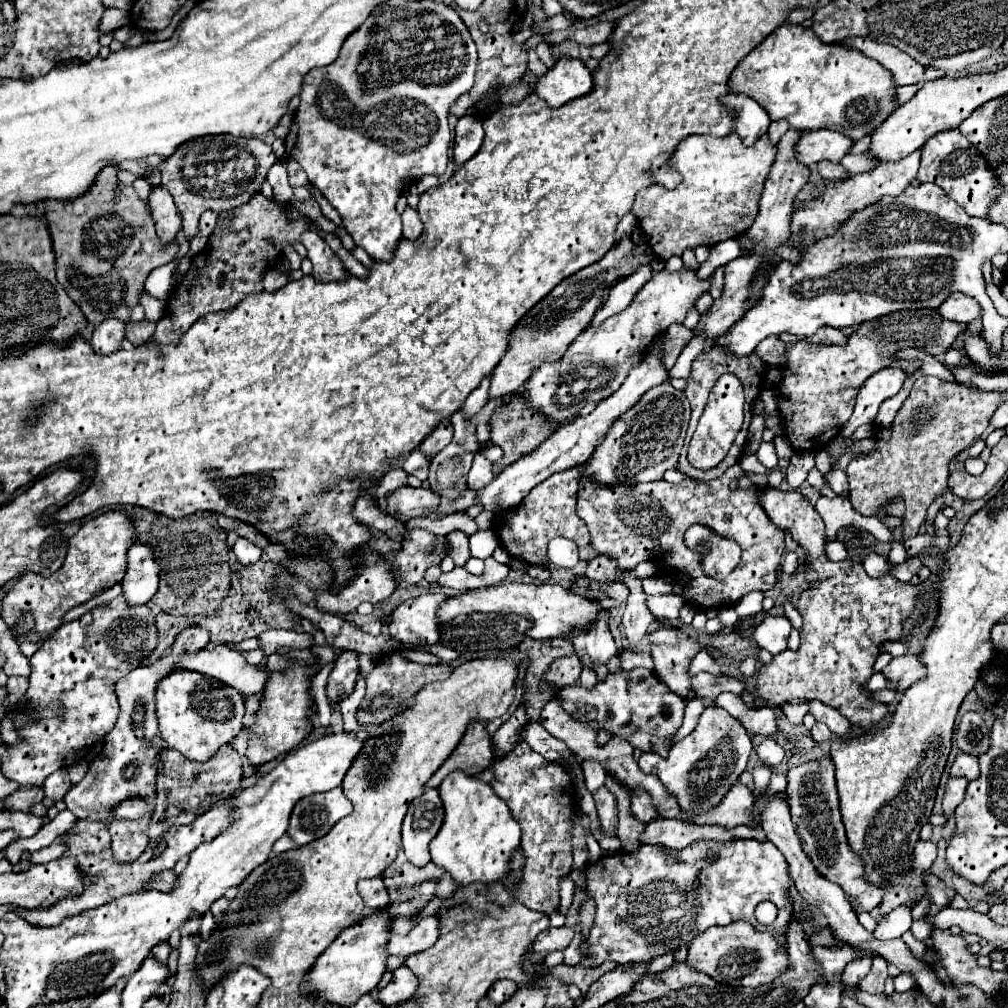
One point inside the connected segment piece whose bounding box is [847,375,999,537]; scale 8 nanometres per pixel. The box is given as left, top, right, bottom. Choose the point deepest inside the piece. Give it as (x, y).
(938, 420)

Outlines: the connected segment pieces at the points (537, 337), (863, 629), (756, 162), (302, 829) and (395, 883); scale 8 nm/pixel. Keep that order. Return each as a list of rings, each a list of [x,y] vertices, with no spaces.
[[[625,235],[621,243],[615,249],[609,249],[601,261],[563,279],[547,297],[543,297],[537,305],[533,305],[529,313],[525,313],[525,317],[521,317],[515,329],[509,331],[509,347],[491,373],[489,399],[515,393],[529,379],[529,373],[537,369],[537,365],[557,361],[557,357],[565,353],[569,343],[589,325],[591,317],[599,309],[601,289],[605,289],[605,285],[613,285],[613,281],[621,277],[631,275],[639,265],[645,265],[651,259],[653,255],[649,253],[649,249],[635,249],[631,237]]]
[[[765,489],[759,493],[759,501],[769,515],[769,519],[779,527],[791,531],[793,539],[803,547],[805,553],[805,563],[803,571],[805,575],[817,577],[809,589],[805,589],[799,595],[797,601],[797,611],[803,617],[803,627],[801,627],[801,645],[797,651],[785,649],[783,653],[775,655],[769,665],[763,665],[755,673],[755,693],[759,699],[763,699],[769,705],[783,705],[787,701],[809,701],[809,699],[819,699],[821,703],[835,707],[841,715],[849,719],[851,725],[869,731],[875,729],[889,713],[889,707],[885,703],[877,703],[873,699],[873,693],[865,689],[865,683],[873,675],[873,663],[877,659],[877,649],[881,645],[881,637],[885,641],[901,641],[903,635],[903,621],[913,615],[917,597],[923,589],[923,585],[913,585],[899,581],[893,573],[883,573],[881,577],[873,579],[865,573],[865,569],[859,563],[849,563],[849,561],[829,561],[825,553],[825,523],[821,515],[815,511],[811,501],[797,493],[797,491],[781,491],[781,489]]]
[[[735,133],[727,137],[685,137],[669,159],[669,167],[679,171],[683,181],[675,189],[651,183],[637,193],[631,209],[653,255],[667,261],[671,255],[683,255],[685,249],[717,245],[725,239],[739,237],[757,215],[757,201],[769,167],[773,165],[775,151],[767,135],[759,137],[751,147],[743,147]]]
[[[335,787],[325,793],[313,793],[303,797],[293,807],[287,835],[297,845],[307,845],[329,833],[329,829],[337,823],[337,819],[351,813],[349,799],[343,795],[341,787]]]
[[[399,851],[397,859],[383,873],[383,883],[391,899],[387,913],[393,919],[399,915],[405,919],[417,917],[419,911],[435,899],[435,885],[439,883],[443,873],[445,871],[433,863],[425,867],[411,865],[405,853]]]

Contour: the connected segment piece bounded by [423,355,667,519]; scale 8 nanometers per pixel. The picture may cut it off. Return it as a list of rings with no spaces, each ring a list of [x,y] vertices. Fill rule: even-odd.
[[[647,355],[641,365],[633,367],[629,371],[629,377],[625,379],[625,383],[611,395],[607,397],[605,401],[599,401],[597,407],[589,413],[589,415],[579,415],[575,417],[571,423],[565,423],[561,425],[557,431],[551,433],[551,437],[547,437],[539,447],[535,447],[533,451],[521,455],[515,463],[507,465],[499,475],[495,475],[483,489],[473,489],[469,485],[465,485],[465,489],[455,497],[455,499],[449,499],[445,495],[439,497],[439,505],[437,509],[429,509],[423,513],[423,517],[427,519],[443,519],[447,517],[449,513],[457,513],[457,511],[469,511],[471,505],[475,503],[481,503],[483,509],[491,511],[491,513],[503,513],[511,507],[517,507],[525,495],[529,493],[529,489],[533,489],[535,485],[539,485],[543,479],[547,479],[549,475],[553,473],[559,473],[559,471],[565,471],[565,469],[571,469],[571,467],[577,467],[579,463],[587,461],[589,455],[593,453],[595,449],[595,443],[607,433],[609,425],[621,417],[621,413],[625,413],[625,409],[629,409],[629,405],[635,405],[637,399],[649,391],[653,385],[661,385],[663,381],[667,381],[667,369],[663,367],[661,359],[653,357],[653,355]]]

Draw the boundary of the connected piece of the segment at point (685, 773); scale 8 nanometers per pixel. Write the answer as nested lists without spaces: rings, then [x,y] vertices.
[[[709,705],[701,713],[693,733],[687,735],[683,741],[671,745],[667,757],[661,757],[653,751],[641,753],[639,767],[643,773],[657,775],[663,781],[663,785],[671,793],[675,793],[683,809],[701,813],[717,805],[717,801],[721,801],[721,797],[729,791],[729,785],[737,783],[739,775],[747,765],[751,751],[753,745],[745,727],[725,709],[717,705]]]

